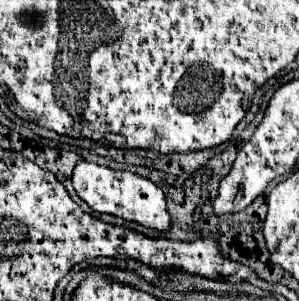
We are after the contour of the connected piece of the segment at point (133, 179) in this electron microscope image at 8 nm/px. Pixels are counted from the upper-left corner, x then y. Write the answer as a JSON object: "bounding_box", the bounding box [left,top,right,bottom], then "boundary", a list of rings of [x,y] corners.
{"bounding_box":[72,160,170,232],"boundary":[[[80,160],[72,172],[72,186],[76,194],[94,210],[100,214],[112,214],[128,222],[142,224],[146,228],[152,228],[156,232],[168,232],[170,230],[170,214],[166,206],[166,196],[162,188],[158,188],[152,180],[142,178],[138,174],[126,172],[126,170],[112,170],[106,166],[98,166],[86,160]]]}

